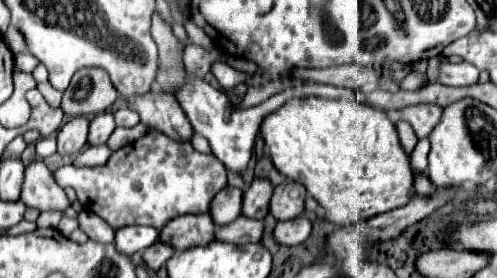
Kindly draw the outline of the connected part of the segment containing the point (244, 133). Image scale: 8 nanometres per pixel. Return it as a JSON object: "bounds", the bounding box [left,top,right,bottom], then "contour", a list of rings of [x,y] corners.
{"bounds":[175,76,355,174],"contour":[[[187,76],[187,84],[175,94],[175,98],[179,100],[181,108],[185,110],[187,118],[191,120],[193,128],[197,134],[203,134],[211,148],[213,148],[213,154],[225,164],[225,168],[229,170],[235,170],[237,174],[243,174],[243,170],[247,168],[247,162],[251,158],[251,152],[253,152],[253,142],[255,142],[255,136],[259,132],[259,124],[263,120],[263,116],[267,116],[267,112],[279,108],[281,100],[289,100],[291,96],[331,96],[332,98],[345,97],[348,95],[355,94],[353,91],[345,88],[339,88],[334,86],[328,86],[325,84],[317,83],[305,83],[301,86],[293,86],[293,88],[287,88],[275,96],[271,96],[269,100],[261,102],[259,106],[253,106],[253,108],[245,108],[245,110],[231,110],[231,104],[229,104],[229,98],[215,90],[213,86],[209,86],[205,80],[193,80]]]}

